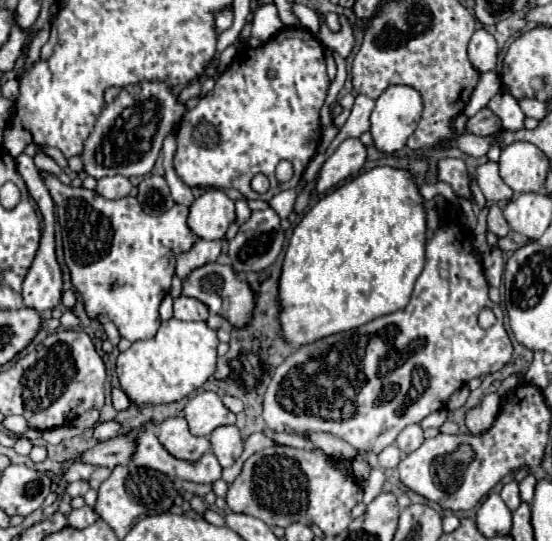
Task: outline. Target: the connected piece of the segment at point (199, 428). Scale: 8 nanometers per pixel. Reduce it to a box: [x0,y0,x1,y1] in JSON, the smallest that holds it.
[184,391,232,435]

